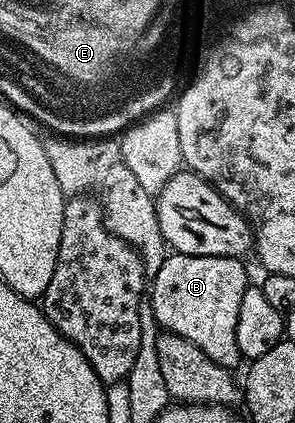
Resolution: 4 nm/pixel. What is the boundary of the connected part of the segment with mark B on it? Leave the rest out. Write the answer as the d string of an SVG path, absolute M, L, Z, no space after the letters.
M172 253L165 259L162 269L158 269L158 273L150 279L150 302L159 326L165 332L198 345L202 353L209 355L218 365L229 369L236 369L236 366L242 363L238 349L238 309L242 305L246 289L250 286L248 271L240 263L243 262L239 258Z

